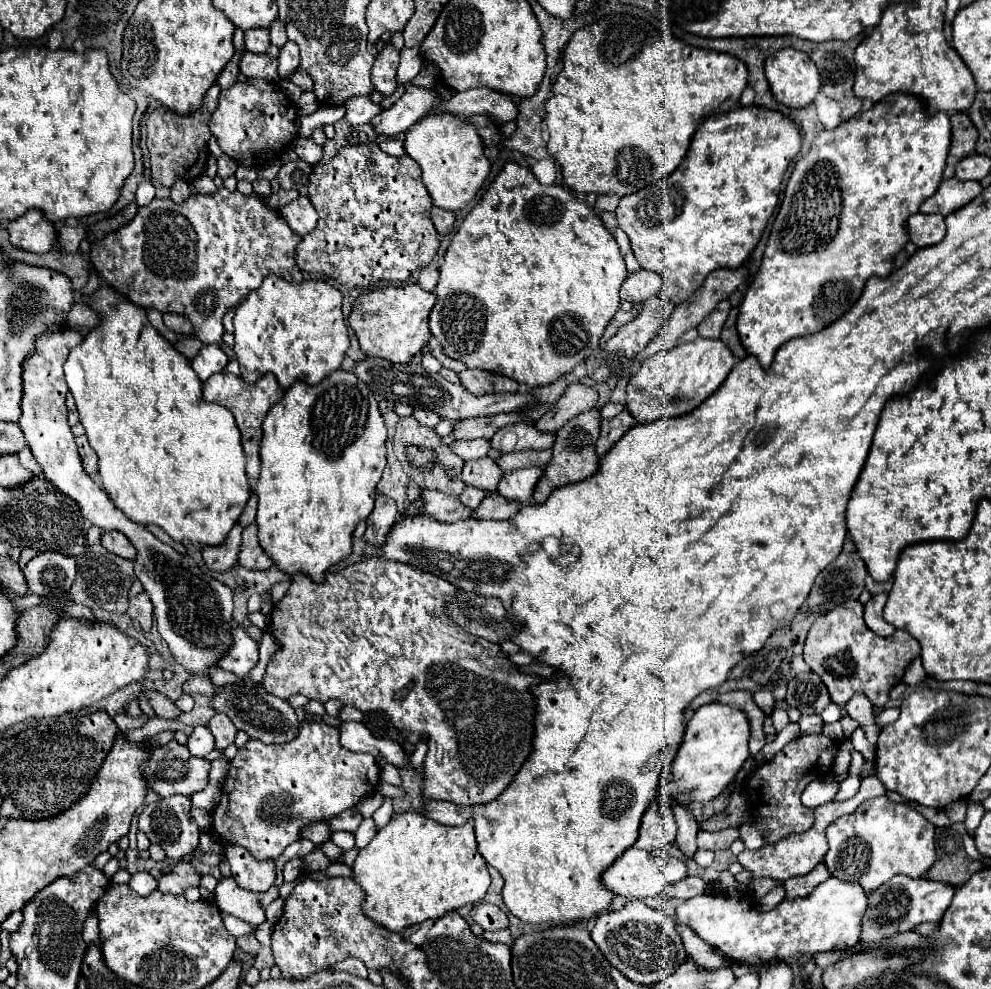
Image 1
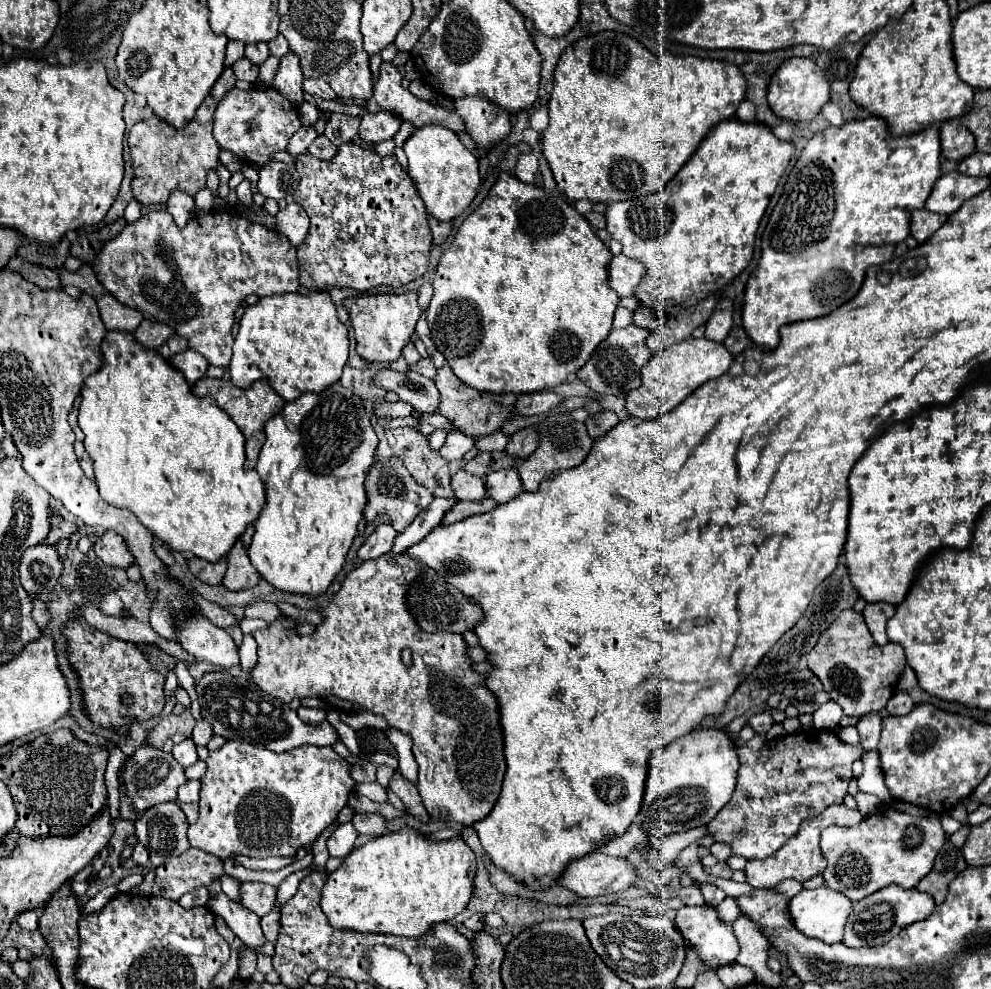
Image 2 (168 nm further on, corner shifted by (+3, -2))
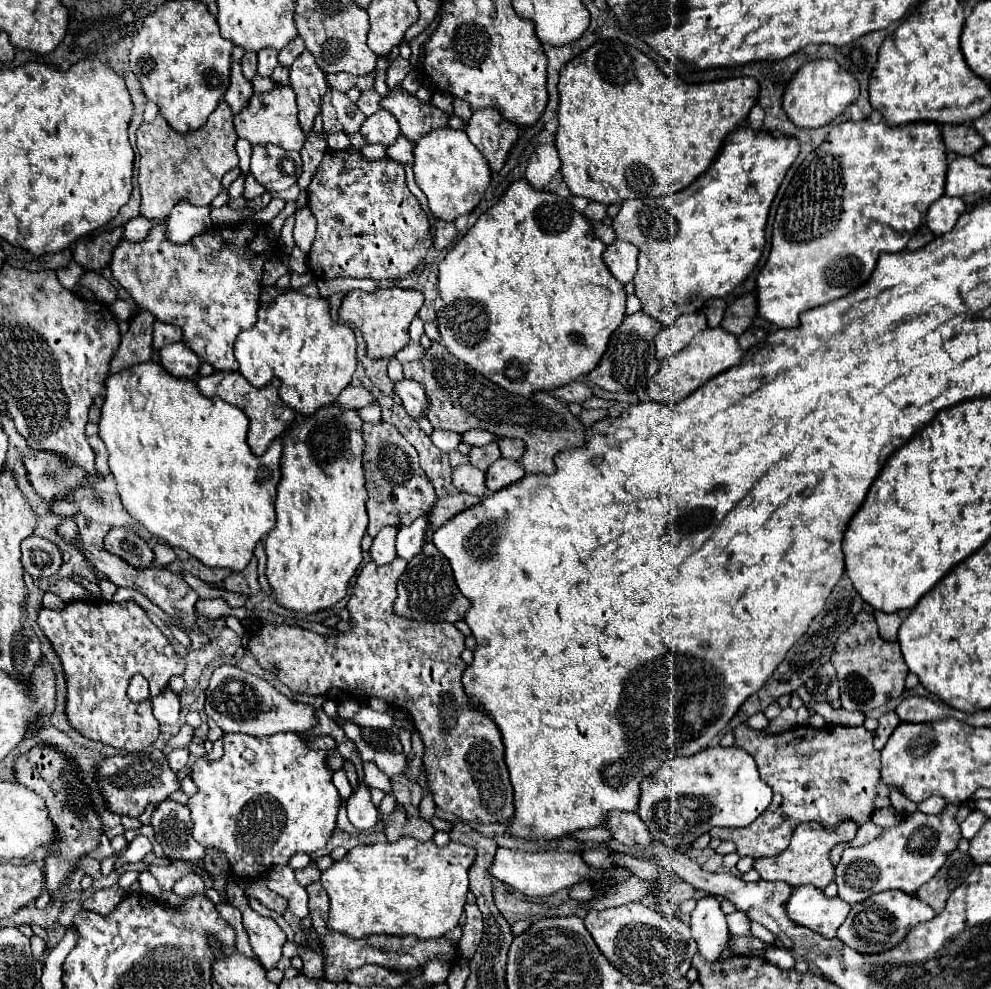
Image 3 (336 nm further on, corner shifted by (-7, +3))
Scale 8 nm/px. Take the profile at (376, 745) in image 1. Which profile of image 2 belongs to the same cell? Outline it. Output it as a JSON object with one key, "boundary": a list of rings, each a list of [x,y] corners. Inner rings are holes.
{"boundary":[[[229,671],[205,673],[197,683],[197,695],[201,705],[201,717],[213,725],[215,735],[225,739],[243,741],[267,747],[275,753],[285,753],[299,745],[333,745],[339,741],[339,733],[327,721],[319,725],[303,723],[289,705],[263,693],[251,679],[235,677]]]}

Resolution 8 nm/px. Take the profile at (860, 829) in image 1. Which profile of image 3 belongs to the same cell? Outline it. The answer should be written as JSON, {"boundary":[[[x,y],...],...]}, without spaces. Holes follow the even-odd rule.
{"boundary":[[[953,804],[949,806],[949,810],[937,816],[917,812],[907,816],[901,824],[893,828],[885,828],[877,840],[861,848],[847,846],[835,872],[839,898],[849,904],[855,904],[863,902],[871,894],[885,890],[901,890],[905,894],[915,894],[925,882],[929,882],[937,874],[937,870],[945,864],[947,856],[957,848],[957,842],[961,840],[959,824],[955,822],[955,812],[957,806]]]}

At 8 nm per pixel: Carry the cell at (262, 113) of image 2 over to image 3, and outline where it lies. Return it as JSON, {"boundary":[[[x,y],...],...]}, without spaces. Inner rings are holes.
{"boundary":[[[275,86],[271,92],[253,94],[247,108],[235,116],[235,130],[239,138],[255,144],[277,144],[283,150],[301,150],[305,144],[303,130],[297,120],[297,102],[291,86]]]}

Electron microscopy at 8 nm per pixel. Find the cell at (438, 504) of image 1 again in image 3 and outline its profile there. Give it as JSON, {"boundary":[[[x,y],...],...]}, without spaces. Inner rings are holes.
{"boundary":[[[381,420],[377,424],[365,422],[361,426],[363,432],[363,470],[367,480],[367,512],[369,512],[369,526],[367,534],[371,538],[383,526],[409,526],[415,518],[425,516],[433,502],[437,500],[433,484],[429,482],[427,474],[419,466],[417,450],[403,438],[403,434],[389,422]]]}

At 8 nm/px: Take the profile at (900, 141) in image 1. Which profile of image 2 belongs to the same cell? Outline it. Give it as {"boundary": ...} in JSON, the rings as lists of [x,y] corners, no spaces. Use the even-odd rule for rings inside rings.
{"boundary":[[[867,117],[865,121],[859,121],[859,119],[853,119],[853,121],[847,121],[843,123],[839,129],[837,127],[827,127],[823,131],[819,131],[817,135],[813,135],[813,139],[807,143],[807,147],[803,149],[803,153],[799,155],[789,179],[787,179],[787,185],[785,185],[785,191],[779,199],[779,203],[775,205],[771,217],[769,217],[769,223],[767,223],[767,229],[761,237],[761,261],[755,269],[755,273],[749,277],[747,281],[747,287],[745,287],[745,303],[743,303],[743,329],[745,333],[749,335],[749,339],[755,343],[755,345],[761,345],[761,347],[767,347],[767,349],[775,349],[777,343],[779,343],[779,329],[787,323],[797,323],[797,321],[809,321],[809,319],[819,319],[819,317],[825,317],[827,313],[835,311],[837,307],[841,307],[843,303],[851,301],[857,291],[861,289],[861,283],[863,283],[863,277],[865,277],[865,271],[875,265],[873,261],[863,261],[861,255],[861,249],[863,247],[885,247],[885,245],[899,245],[901,241],[905,241],[909,237],[909,219],[911,219],[911,213],[915,209],[921,209],[925,207],[925,201],[935,185],[935,181],[941,177],[941,163],[939,163],[939,157],[941,157],[941,145],[939,145],[939,139],[937,139],[937,131],[939,127],[937,125],[931,125],[927,127],[925,131],[919,131],[919,133],[911,133],[911,135],[891,135],[889,129],[887,129],[887,123],[885,119],[881,117]]]}

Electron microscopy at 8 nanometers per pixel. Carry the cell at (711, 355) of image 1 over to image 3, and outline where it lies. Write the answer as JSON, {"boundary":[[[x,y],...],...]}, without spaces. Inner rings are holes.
{"boundary":[[[721,326],[717,328],[705,328],[699,332],[687,348],[683,348],[679,354],[667,358],[661,362],[657,374],[651,378],[647,392],[649,398],[655,402],[665,402],[665,404],[679,404],[685,400],[689,394],[693,394],[697,388],[701,388],[707,380],[715,378],[717,374],[725,372],[727,368],[733,368],[741,362],[743,350],[737,342],[737,336],[729,334]]]}

